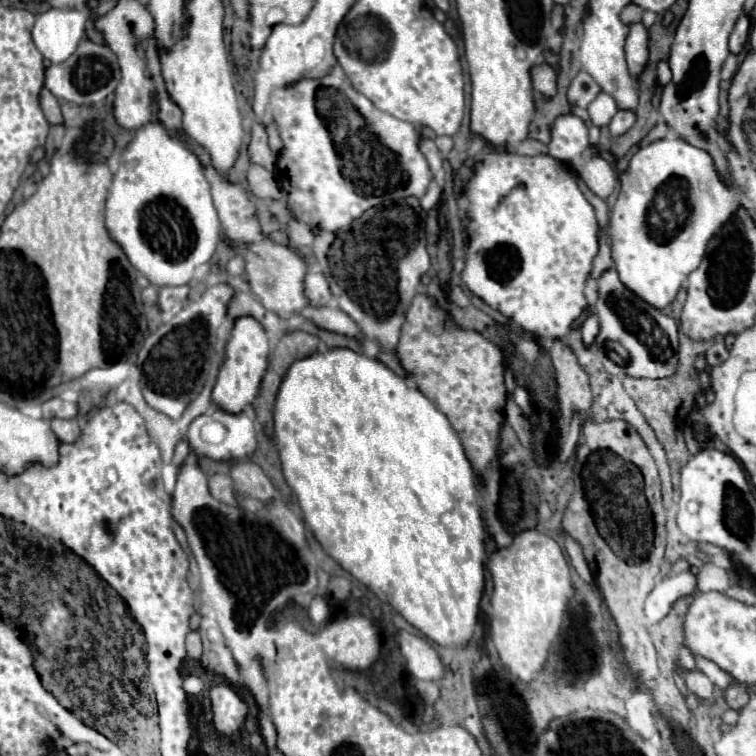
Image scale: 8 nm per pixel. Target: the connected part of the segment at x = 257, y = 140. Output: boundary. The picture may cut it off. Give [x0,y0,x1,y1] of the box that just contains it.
[247,123,275,171]

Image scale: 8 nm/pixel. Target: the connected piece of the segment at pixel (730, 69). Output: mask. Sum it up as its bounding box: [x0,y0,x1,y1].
[721,55,737,81]

